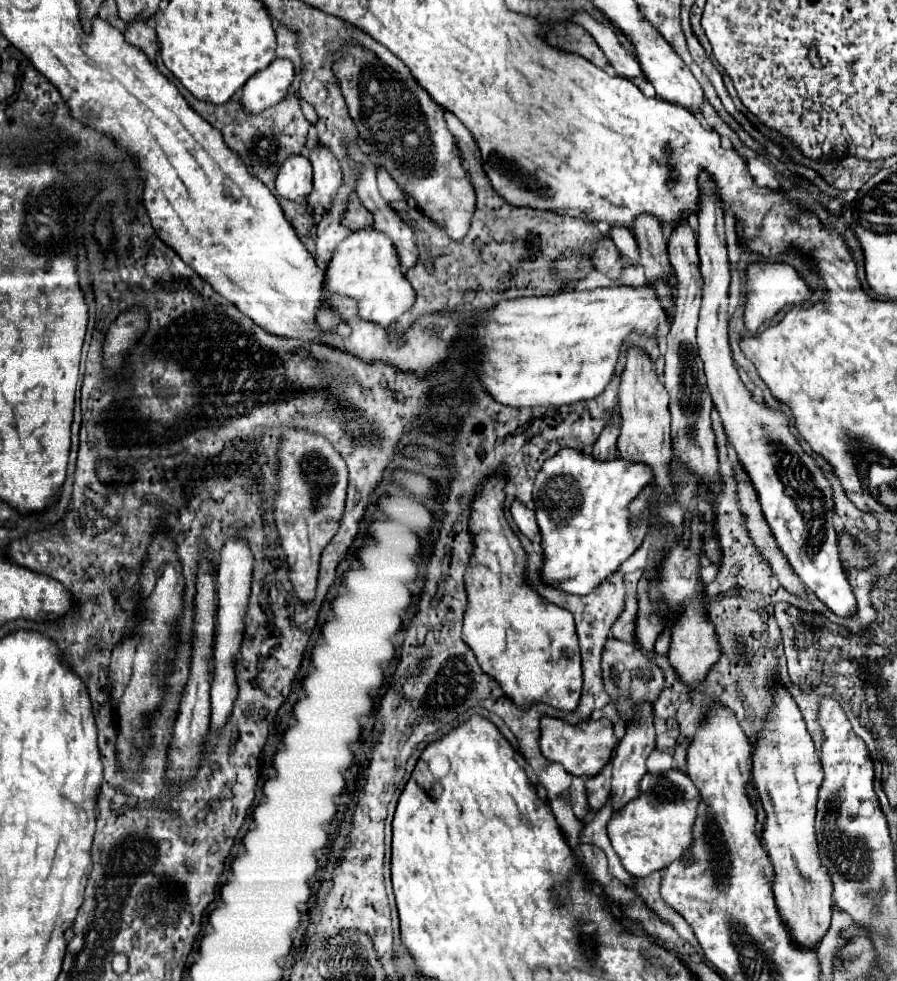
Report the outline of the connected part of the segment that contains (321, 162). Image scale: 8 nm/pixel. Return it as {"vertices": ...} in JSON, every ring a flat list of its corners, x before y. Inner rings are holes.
{"vertices":[[326,146,312,150,310,162,314,166,314,188,308,194,308,206,320,206,322,210,328,210,338,188,342,186,342,168]]}

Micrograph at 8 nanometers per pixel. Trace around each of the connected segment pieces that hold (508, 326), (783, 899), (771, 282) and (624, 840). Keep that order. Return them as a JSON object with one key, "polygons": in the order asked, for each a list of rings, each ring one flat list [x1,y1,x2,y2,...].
{"polygons":[[[646,282,642,286,608,286,594,290,564,290,552,296,502,300,490,310,488,320,478,324,478,340,484,346,480,356,480,380,496,402,514,408,528,406,566,406,580,400,600,396,610,384,620,348,630,334,648,336,654,340,666,338,670,322,666,308,660,304,656,286]],[[782,684,776,686,776,704,754,750,752,780,766,812,762,844,774,866,776,904,780,906,780,914,784,914,784,922,796,932,798,942,802,946,816,946,826,934,832,914,832,878,822,864,814,828,824,770,820,754,806,732,804,718]],[[750,262,746,266,746,304,744,304,744,326,750,334,776,318,784,306,802,306,812,298,808,282,788,262]],[[680,770,646,774,640,782,638,798,616,810,608,822,608,838,614,852,620,856,622,866,632,876,644,878,682,858,684,850,692,846,692,822,696,818,698,802,700,794,696,786]]]}

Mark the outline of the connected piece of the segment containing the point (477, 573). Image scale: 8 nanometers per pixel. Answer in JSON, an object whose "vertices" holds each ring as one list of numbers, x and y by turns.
{"vertices":[[502,474,490,478,474,502,470,530,476,536,474,556,466,570,468,608,462,638,472,646,482,670,496,678,518,706,546,702,560,710,574,710,582,692,580,648,574,618,568,610,544,602,524,584,526,556,518,536,504,518]]}

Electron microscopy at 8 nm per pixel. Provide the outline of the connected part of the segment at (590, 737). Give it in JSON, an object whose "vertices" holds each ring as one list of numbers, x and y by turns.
{"vertices":[[542,716,540,732,542,754,552,762,560,762,566,768,566,772,574,776,596,776,612,758,612,750,616,748,618,742,608,720,582,720,578,724,568,724,562,718]]}

